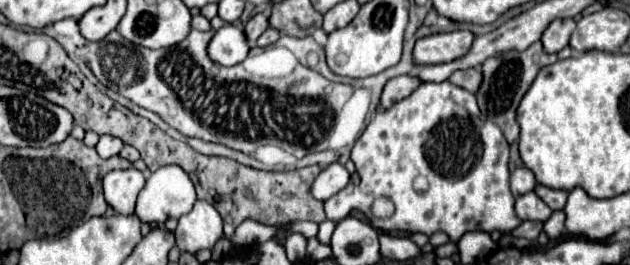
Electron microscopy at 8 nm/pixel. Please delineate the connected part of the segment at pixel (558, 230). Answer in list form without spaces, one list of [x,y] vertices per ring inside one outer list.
[[[554,211],[550,215],[550,219],[544,223],[544,233],[548,235],[548,239],[560,239],[564,233],[564,213],[562,211]]]

